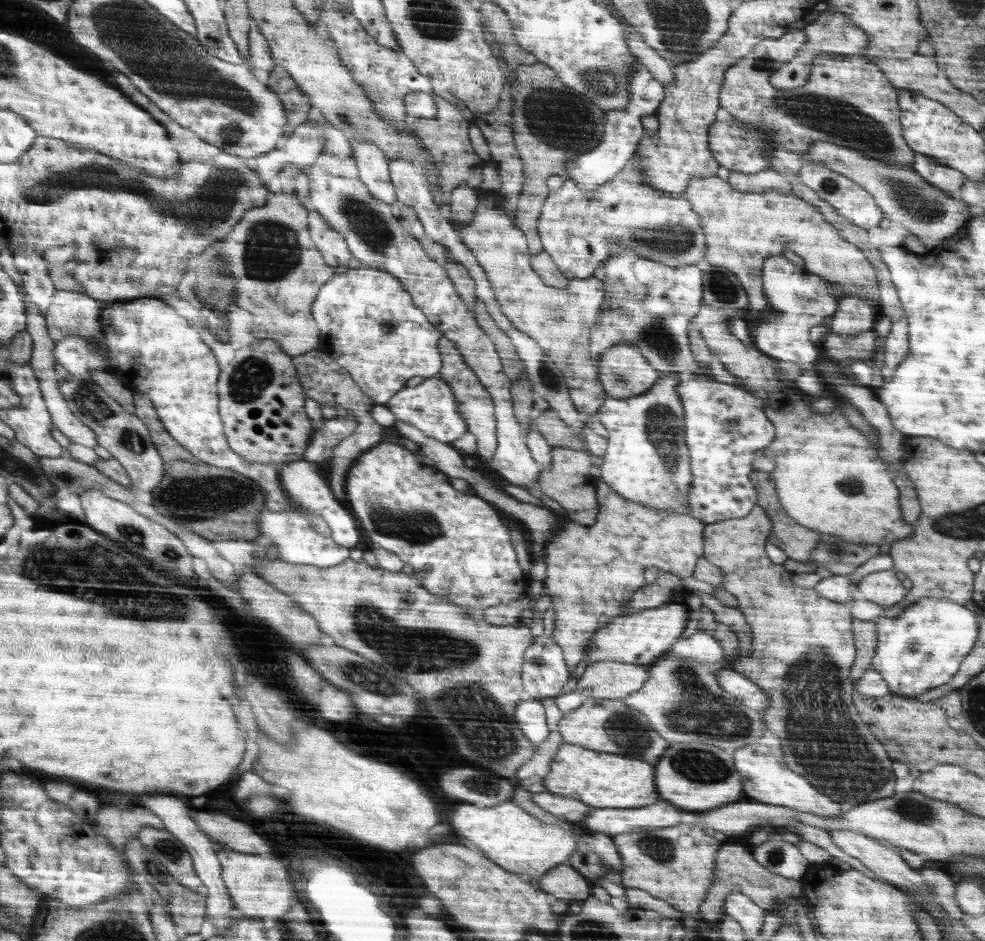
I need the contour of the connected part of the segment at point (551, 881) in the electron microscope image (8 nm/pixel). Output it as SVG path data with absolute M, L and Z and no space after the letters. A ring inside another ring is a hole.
M571 865L555 866L539 879L539 889L555 894L560 900L584 900L592 896L584 875Z

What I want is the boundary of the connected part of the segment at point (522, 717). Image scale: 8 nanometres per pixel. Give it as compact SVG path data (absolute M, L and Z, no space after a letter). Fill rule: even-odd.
M527 698L519 702L515 708L515 717L523 735L536 748L549 735L544 705L539 699Z

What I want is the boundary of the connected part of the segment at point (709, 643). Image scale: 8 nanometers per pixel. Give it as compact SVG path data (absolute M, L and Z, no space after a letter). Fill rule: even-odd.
M698 630L690 637L680 637L664 655L692 658L700 664L714 664L726 662L725 651L721 643L713 637L711 632Z

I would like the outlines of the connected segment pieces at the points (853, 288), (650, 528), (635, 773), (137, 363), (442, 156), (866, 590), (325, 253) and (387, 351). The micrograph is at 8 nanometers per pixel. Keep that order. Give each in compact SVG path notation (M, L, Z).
M712 176L693 178L684 193L689 199L692 209L697 211L701 219L701 226L704 226L705 229L708 250L705 252L704 264L721 266L736 274L744 291L750 294L751 310L768 312L768 316L770 316L772 310L765 297L762 278L764 262L768 257L783 255L784 248L788 248L788 250L801 256L805 262L805 268L812 274L820 276L831 284L837 284L850 297L865 298L865 296L871 296L880 309L880 282L872 261L854 243L843 239L838 234L839 230L828 223L816 207L794 195L792 189L791 192L740 192L734 190L728 184L727 179Z
M599 482L596 486L598 514L592 526L586 526L565 519L546 541L544 558L546 558L545 588L552 596L551 607L556 613L555 628L552 637L563 650L565 663L570 670L585 660L585 650L591 636L597 630L605 628L610 621L626 615L623 606L629 604L635 592L644 586L644 570L656 566L660 571L687 577L693 574L697 560L704 554L705 522L690 515L676 511L661 511L632 502L619 495L611 486Z
M563 743L555 754L550 771L543 778L545 790L572 797L593 808L638 808L656 802L654 766L619 754L602 753L577 744Z
M154 298L118 299L102 308L101 321L102 334L104 334L102 341L86 341L84 336L74 335L68 336L57 344L55 354L59 364L64 366L70 374L91 381L93 380L92 373L98 370L109 372L122 379L134 392L136 389L138 392L144 392L154 402L170 434L190 449L190 452L210 465L236 471L246 478L255 480L257 486L265 491L265 506L268 510L299 511L299 508L287 498L287 491L281 487L281 472L284 463L273 462L272 465L262 465L261 462L250 462L242 458L242 455L230 446L221 413L219 382L223 370L220 370L220 362L210 346L202 340L200 332L184 316L180 316L174 306Z
M434 95L434 102L437 103L437 116L431 119L415 119L409 123L409 128L425 146L433 163L439 170L439 181L437 185L441 188L441 202L445 207L451 204L451 193L460 186L477 189L482 182L482 171L486 164L484 159L478 157L474 152L469 138L469 121L465 115L441 96Z
M893 569L867 574L857 584L860 598L871 600L880 606L891 607L900 602L906 589L900 582L900 575Z
M310 208L309 233L313 243L328 266L344 266L350 260L350 251L345 238L329 225L326 218Z
M361 266L335 274L320 287L311 313L320 330L320 347L352 375L354 382L377 405L386 405L391 401L394 394L408 386L407 380L410 378L420 376L426 380L441 373L442 332L426 318L424 311L414 306L413 297L401 279L389 271Z

